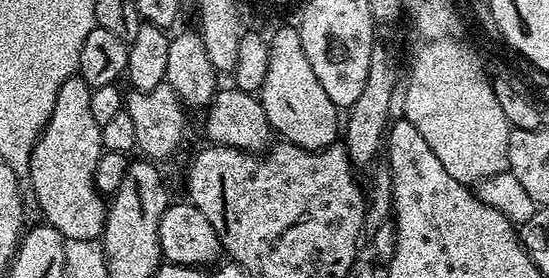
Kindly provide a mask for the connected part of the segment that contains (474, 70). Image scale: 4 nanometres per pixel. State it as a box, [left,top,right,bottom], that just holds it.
[402,38,512,187]

